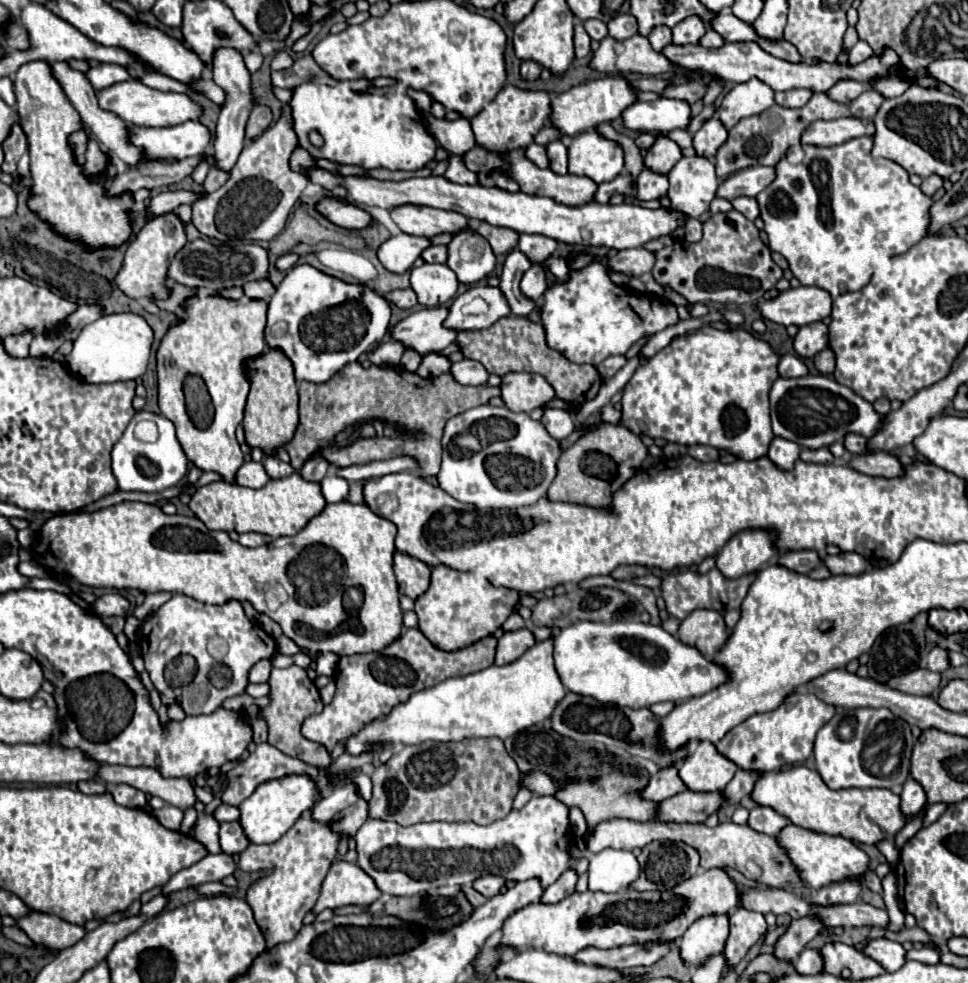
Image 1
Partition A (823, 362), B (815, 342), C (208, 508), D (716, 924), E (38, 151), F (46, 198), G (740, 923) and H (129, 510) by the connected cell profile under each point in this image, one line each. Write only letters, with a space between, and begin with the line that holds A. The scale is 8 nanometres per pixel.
A
B
C
D
E F
G
H

